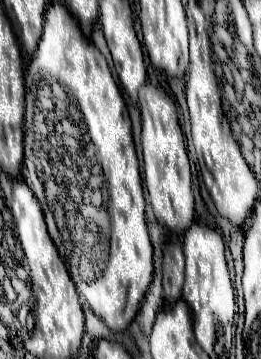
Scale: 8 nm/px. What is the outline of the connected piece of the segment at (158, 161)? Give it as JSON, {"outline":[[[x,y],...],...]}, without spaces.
{"outline":[[[147,85],[139,91],[139,109],[143,123],[141,147],[143,147],[145,187],[149,191],[155,217],[167,229],[183,233],[193,223],[195,203],[191,193],[191,167],[187,159],[185,137],[177,117],[177,107],[159,85]]]}

